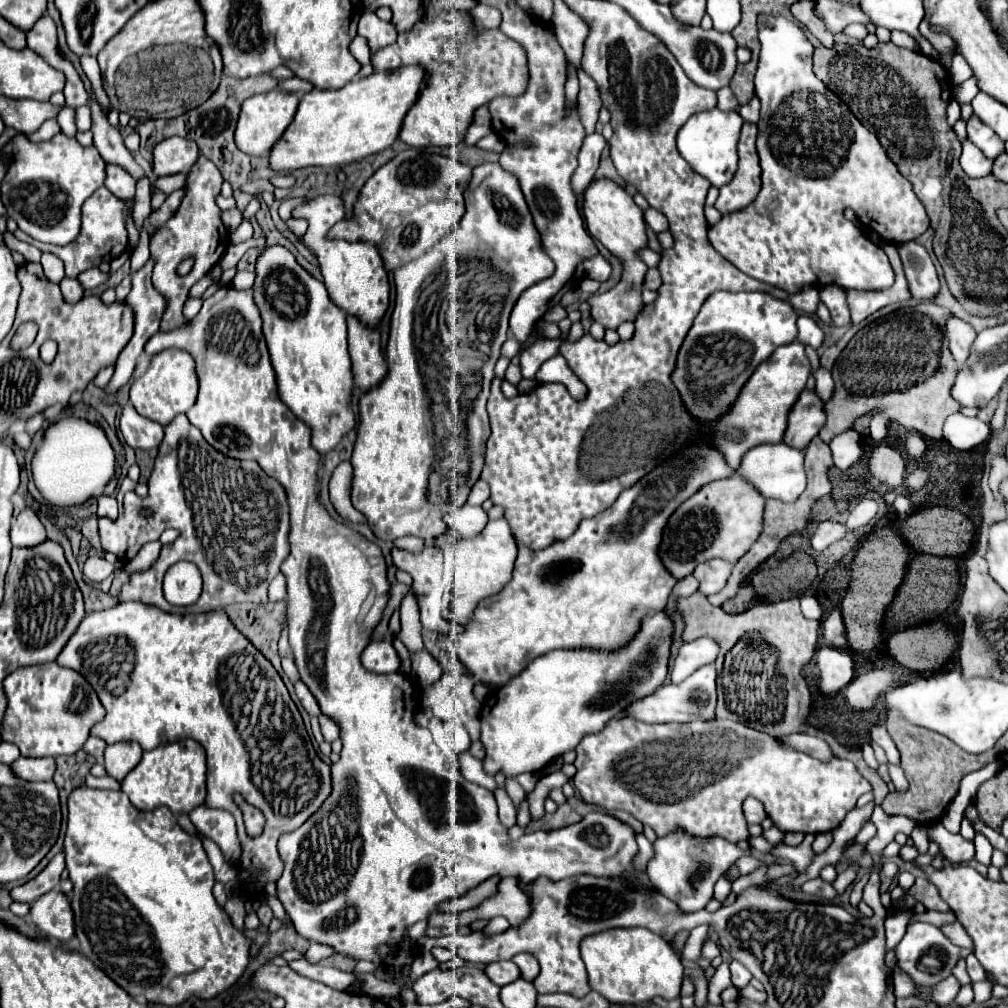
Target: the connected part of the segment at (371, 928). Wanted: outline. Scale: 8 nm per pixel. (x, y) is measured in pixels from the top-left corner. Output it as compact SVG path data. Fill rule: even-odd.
M221 287L203 301L199 315L191 319L187 327L155 333L147 341L145 353L155 355L167 347L185 349L197 363L199 397L187 411L189 421L201 429L203 437L217 451L235 459L257 461L261 469L275 477L287 491L291 507L291 553L283 561L281 571L287 579L289 643L301 681L315 695L321 711L333 717L341 727L341 759L331 765L333 793L309 821L279 839L279 855L285 861L285 871L277 883L277 899L283 903L297 933L307 941L333 947L335 953L359 961L353 971L355 975L374 970L391 971L393 983L400 984L411 975L413 955L418 952L416 942L407 935L409 927L421 921L421 917L427 919L433 915L439 903L462 897L495 873L501 877L519 877L519 887L539 875L557 881L581 873L595 877L621 877L631 873L631 859L637 853L635 831L631 825L605 811L593 811L579 823L557 831L537 831L509 841L507 829L497 819L493 793L469 783L461 775L457 759L443 755L431 741L431 733L413 723L413 713L419 709L419 685L399 673L375 675L363 669L359 655L369 643L369 635L379 623L389 597L385 559L375 543L367 541L351 527L333 521L317 501L317 469L321 457L311 447L311 427L305 425L277 393L277 377L261 333L261 317L253 303L253 291ZM617 849L619 867L611 867L609 861L617 855ZM381 945L394 947L393 954L379 955Z

